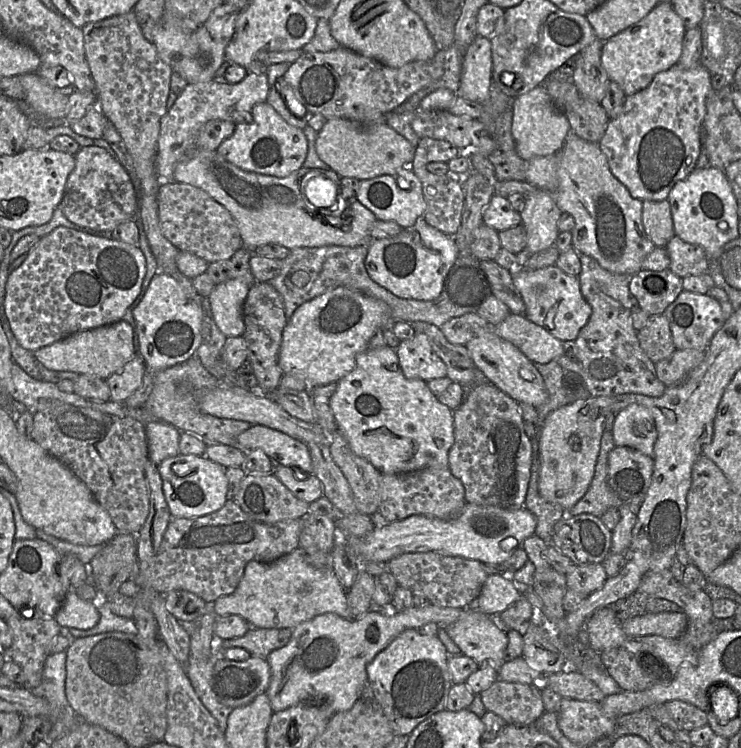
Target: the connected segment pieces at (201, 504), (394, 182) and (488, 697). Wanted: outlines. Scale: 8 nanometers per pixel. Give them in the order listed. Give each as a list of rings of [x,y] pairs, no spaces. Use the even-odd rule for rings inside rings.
[[[205,452],[202,456],[193,454],[178,454],[175,457],[164,459],[158,465],[162,479],[162,489],[172,518],[194,518],[204,516],[221,509],[228,500],[228,478],[226,467],[207,458]]]
[[[401,167],[393,173],[361,180],[356,199],[378,220],[395,221],[402,228],[410,228],[423,218],[426,201],[422,183],[411,167]]]
[[[497,679],[488,689],[480,693],[487,711],[502,718],[506,724],[516,726],[533,725],[545,712],[539,688],[518,682]]]

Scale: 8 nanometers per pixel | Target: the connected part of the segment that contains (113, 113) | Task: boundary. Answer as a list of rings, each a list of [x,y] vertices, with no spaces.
[[[133,11],[91,22],[82,27],[86,60],[95,82],[96,105],[121,135],[141,181],[155,170],[161,120],[167,112],[167,99],[173,69],[158,55],[156,47],[143,36]]]

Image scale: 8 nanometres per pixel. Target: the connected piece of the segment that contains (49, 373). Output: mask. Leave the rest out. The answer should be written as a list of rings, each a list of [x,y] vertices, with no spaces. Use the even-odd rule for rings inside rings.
[[[5,333],[8,340],[12,359],[27,375],[39,381],[58,383],[64,379],[74,381],[79,374],[69,371],[54,371],[45,368],[33,355],[33,352],[24,349],[19,345],[15,336]]]

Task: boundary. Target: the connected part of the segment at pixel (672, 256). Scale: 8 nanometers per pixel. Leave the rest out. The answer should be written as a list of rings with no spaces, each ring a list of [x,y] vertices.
[[[674,235],[665,249],[670,260],[669,269],[679,278],[708,273],[708,258],[699,245],[684,242]]]

